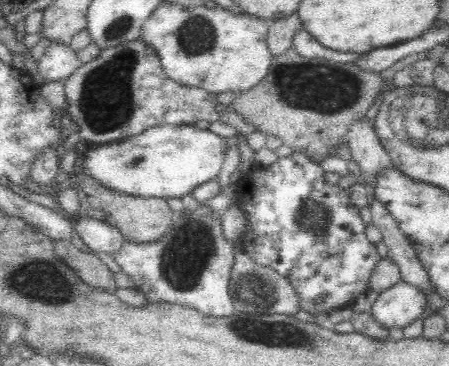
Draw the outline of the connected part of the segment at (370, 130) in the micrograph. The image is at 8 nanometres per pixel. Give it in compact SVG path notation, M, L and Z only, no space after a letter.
M364 117L349 127L347 142L352 153L352 166L362 176L378 175L382 169L392 166L388 152L384 150L374 129L375 118Z

